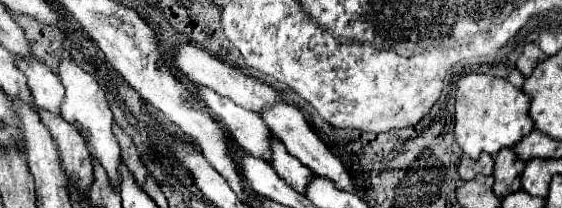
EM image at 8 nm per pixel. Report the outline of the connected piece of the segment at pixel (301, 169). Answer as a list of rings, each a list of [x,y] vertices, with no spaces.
[[[270,138],[272,140],[272,168],[276,170],[276,174],[288,184],[292,186],[296,192],[304,192],[304,186],[308,182],[308,178],[312,176],[312,170],[306,168],[304,164],[300,164],[294,156],[290,156],[284,148],[284,144],[278,138]]]

